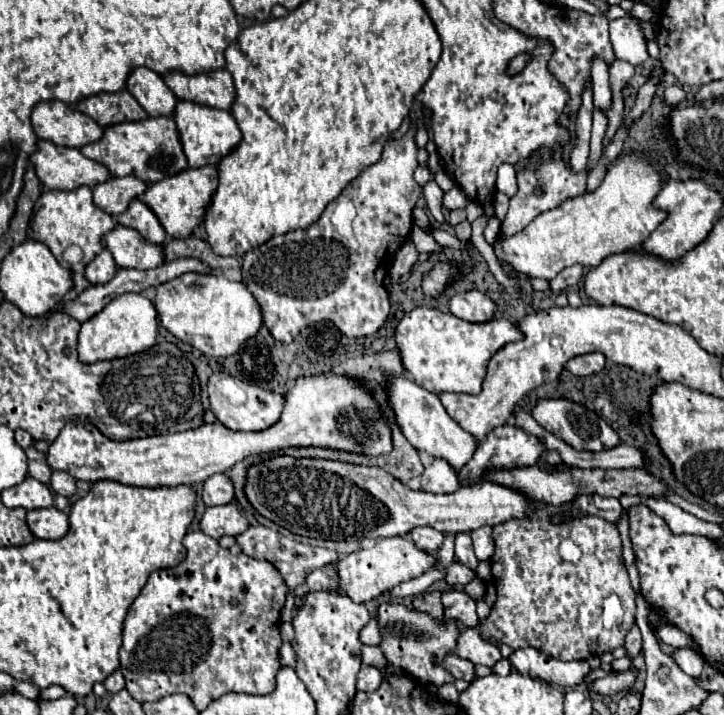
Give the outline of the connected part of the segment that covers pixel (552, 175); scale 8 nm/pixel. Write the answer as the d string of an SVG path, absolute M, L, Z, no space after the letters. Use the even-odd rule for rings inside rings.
M550 160L550 162L540 162L536 168L526 168L518 172L518 194L510 198L510 210L500 226L502 236L514 236L516 232L524 230L528 222L532 222L538 214L552 210L560 206L564 200L582 196L586 192L586 172L572 174L570 166L564 164L562 160Z

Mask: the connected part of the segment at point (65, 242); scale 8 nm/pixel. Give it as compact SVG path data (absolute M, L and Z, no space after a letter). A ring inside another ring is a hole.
M80 186L76 190L42 190L40 198L36 200L36 214L32 218L32 226L30 226L30 238L46 244L50 248L50 252L60 260L60 264L72 272L80 272L98 252L102 252L102 236L106 232L110 232L110 228L114 228L114 218L110 214L106 214L104 210L100 210L98 206L94 206L92 202L92 190L88 186ZM68 246L80 246L84 252L84 258L80 260L80 264L68 264L60 258L62 250Z

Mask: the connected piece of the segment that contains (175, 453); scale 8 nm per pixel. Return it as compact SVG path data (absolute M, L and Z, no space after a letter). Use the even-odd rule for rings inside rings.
M320 374L300 378L296 382L296 386L286 394L286 406L280 420L264 432L234 432L216 422L178 434L116 442L106 438L92 424L70 422L50 444L46 462L52 470L64 470L86 482L116 480L128 486L172 488L180 484L190 486L204 482L212 474L232 468L238 460L244 460L250 454L268 454L290 446L326 446L378 456L392 450L392 438L390 428L370 392L344 376Z

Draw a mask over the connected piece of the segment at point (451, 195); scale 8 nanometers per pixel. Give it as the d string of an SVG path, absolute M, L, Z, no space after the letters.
M452 188L444 194L444 200L442 204L448 208L448 210L454 210L454 208L466 208L470 200L466 200L466 194L464 192L458 192L458 188Z

